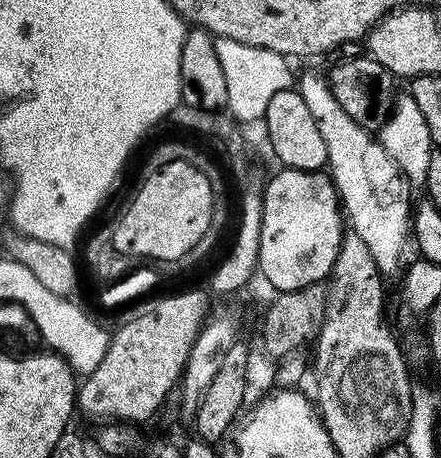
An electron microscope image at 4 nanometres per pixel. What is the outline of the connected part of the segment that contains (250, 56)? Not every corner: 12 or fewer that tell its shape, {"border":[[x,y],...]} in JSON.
{"border":[[228,38],[215,43],[236,122],[259,122],[292,89],[288,59]]}

